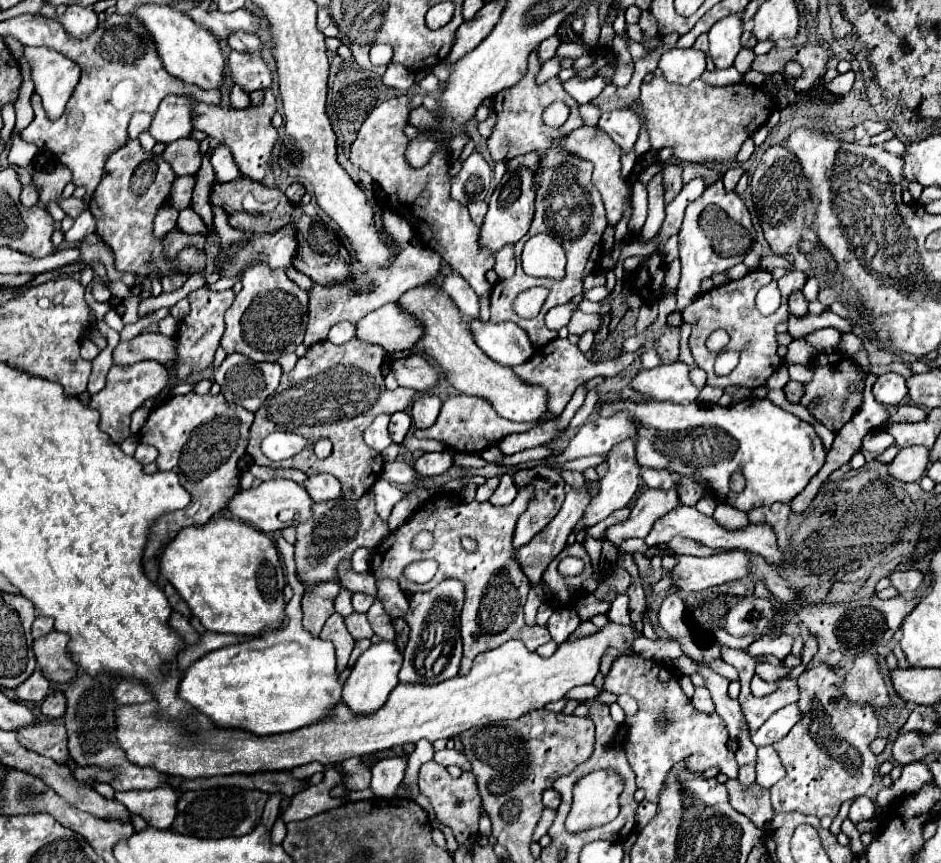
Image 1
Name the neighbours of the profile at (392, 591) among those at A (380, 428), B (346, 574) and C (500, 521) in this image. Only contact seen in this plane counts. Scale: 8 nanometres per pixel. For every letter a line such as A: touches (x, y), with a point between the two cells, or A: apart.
A: apart
B: touches (376, 587)
C: touches (396, 581)

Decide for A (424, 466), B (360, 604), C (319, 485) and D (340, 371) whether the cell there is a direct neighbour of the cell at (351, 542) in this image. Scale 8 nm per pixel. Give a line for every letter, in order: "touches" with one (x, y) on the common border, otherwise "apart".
A: apart
B: apart
C: touches (327, 500)
D: touches (355, 499)

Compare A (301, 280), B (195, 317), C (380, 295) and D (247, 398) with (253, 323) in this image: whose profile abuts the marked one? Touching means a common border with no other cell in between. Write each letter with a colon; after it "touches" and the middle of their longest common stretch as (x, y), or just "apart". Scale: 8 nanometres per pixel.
A: touches (294, 281)
B: touches (224, 319)
C: touches (307, 316)
D: touches (251, 359)

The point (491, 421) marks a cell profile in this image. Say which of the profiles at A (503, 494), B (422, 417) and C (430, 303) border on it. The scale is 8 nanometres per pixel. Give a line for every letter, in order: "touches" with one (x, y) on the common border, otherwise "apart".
A: apart
B: touches (436, 418)
C: touches (494, 409)

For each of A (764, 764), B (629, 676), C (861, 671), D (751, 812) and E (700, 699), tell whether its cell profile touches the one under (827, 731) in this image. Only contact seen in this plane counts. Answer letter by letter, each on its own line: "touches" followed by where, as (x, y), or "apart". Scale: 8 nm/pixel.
A: touches (780, 763)
B: apart
C: touches (851, 701)
D: touches (771, 801)
E: apart

